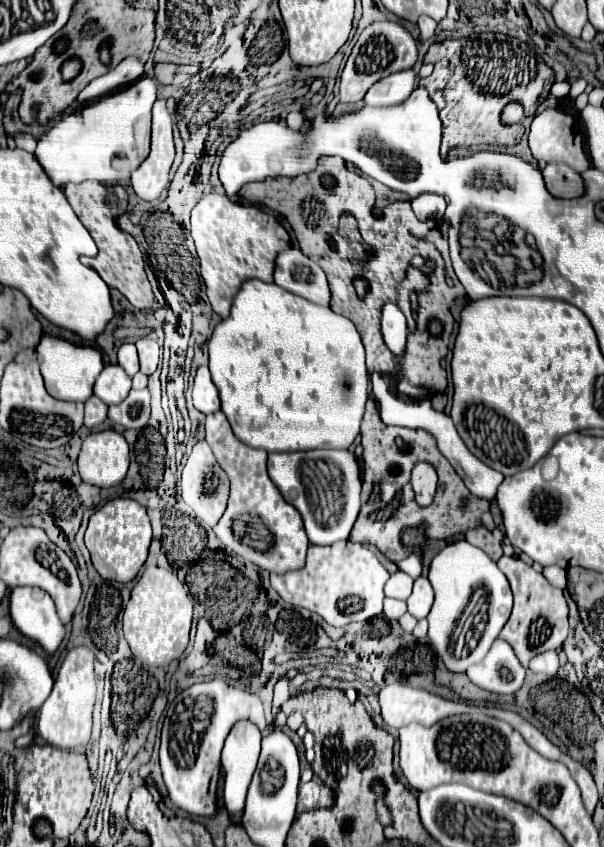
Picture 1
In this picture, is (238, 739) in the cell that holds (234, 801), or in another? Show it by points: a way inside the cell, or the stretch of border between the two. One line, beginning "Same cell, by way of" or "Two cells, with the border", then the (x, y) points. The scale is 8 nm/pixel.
Same cell, by way of (237, 769)

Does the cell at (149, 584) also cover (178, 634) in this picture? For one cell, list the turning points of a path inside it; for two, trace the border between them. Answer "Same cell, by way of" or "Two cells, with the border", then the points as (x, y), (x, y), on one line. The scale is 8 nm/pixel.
Same cell, by way of (163, 610)

